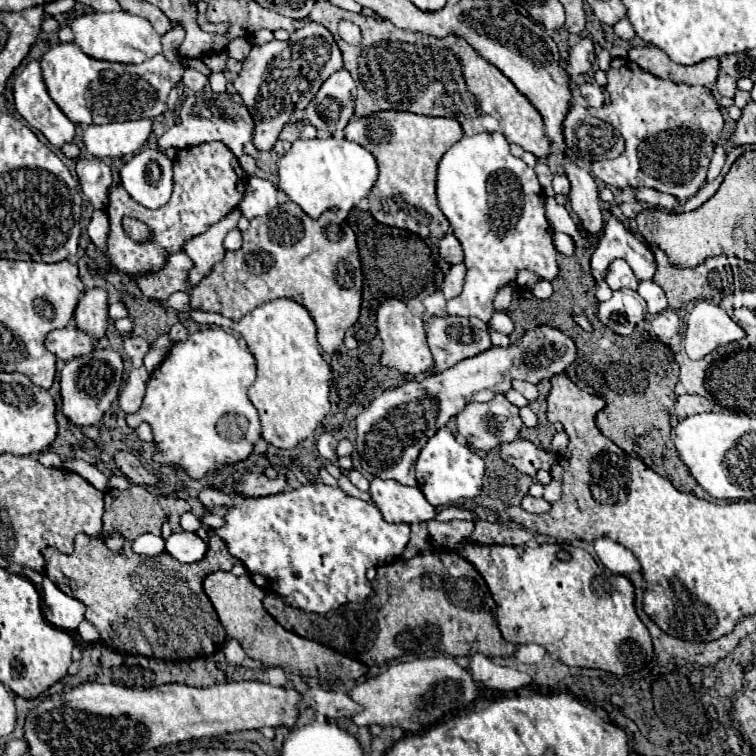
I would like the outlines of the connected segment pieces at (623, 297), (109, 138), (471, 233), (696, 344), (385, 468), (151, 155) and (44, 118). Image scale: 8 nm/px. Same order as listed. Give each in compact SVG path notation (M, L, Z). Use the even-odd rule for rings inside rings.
M616 290L610 300L598 302L598 320L620 336L630 336L644 316L646 302L636 290Z
M152 120L86 126L82 142L94 158L124 158L138 152L150 136Z
M500 132L462 136L438 164L438 206L448 218L464 250L468 268L464 290L446 302L450 316L478 316L484 322L494 314L494 296L520 270L532 270L544 280L558 276L558 250L552 244L552 226L544 216L542 188L532 168L512 156Z
M700 300L688 314L684 330L686 354L692 360L700 360L712 350L744 336L744 330L732 318L728 318L728 314L720 306L708 300Z
M540 326L536 330L526 332L526 336L522 338L522 344L518 344L518 346L490 348L484 354L466 358L440 374L430 374L420 382L404 382L402 386L382 392L378 398L374 398L370 402L368 408L364 408L356 416L356 450L360 454L362 470L376 478L392 478L404 486L416 486L412 466L414 466L420 450L452 416L456 416L462 410L464 404L488 402L494 394L504 394L506 390L510 390L512 378L520 378L530 384L538 384L542 378L552 378L556 374L562 374L566 370L566 366L574 362L574 358L576 358L576 346L566 334L562 334L560 330L550 328L550 326Z
M146 148L120 170L126 192L142 206L162 208L172 194L172 160L158 148Z
M34 60L30 62L16 78L14 78L14 106L16 110L20 112L20 116L36 130L40 130L48 140L50 144L54 146L62 146L66 142L72 142L74 138L74 124L62 114L62 110L54 104L54 100L50 98L46 86L44 86L44 80L42 80L42 70L40 70L40 64Z

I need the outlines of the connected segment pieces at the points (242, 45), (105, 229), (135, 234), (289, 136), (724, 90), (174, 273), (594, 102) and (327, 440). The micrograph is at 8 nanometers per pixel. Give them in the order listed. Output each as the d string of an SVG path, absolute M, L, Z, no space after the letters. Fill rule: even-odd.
M236 38L236 40L228 42L228 46L226 46L226 54L232 56L232 58L236 58L236 60L244 60L244 58L248 56L250 48L252 48L252 44L250 44L248 38Z
M95 210L92 214L87 233L100 253L107 253L107 237L109 233L109 220L104 210Z
M124 218L124 230L130 234L130 238L138 240L138 242L144 242L150 238L150 230L146 224L134 220L134 218Z
M296 110L290 118L290 122L284 126L284 130L280 132L280 140L286 140L286 142L294 142L298 138L316 138L318 132L316 128L308 122L306 118L306 112L304 110Z
M720 72L720 74L718 74L718 80L716 80L716 86L718 86L720 96L734 98L734 92L736 92L736 80L734 80L734 78L730 78L728 74Z
M176 252L168 256L166 266L158 274L148 274L148 276L130 276L140 290L154 300L166 300L170 294L178 290L186 290L186 278L188 270L192 268L192 260L184 252Z
M590 82L582 84L582 86L580 86L580 94L584 96L586 104L588 104L588 106L592 106L592 108L602 106L602 102L604 102L602 88L600 88L600 86L596 86L596 84L590 84ZM584 88L586 88L586 90L584 90Z
M322 434L322 436L318 436L318 452L320 452L320 456L324 456L324 458L328 458L328 460L338 460L338 456L336 456L336 446L338 446L338 442L334 440L334 436L332 434Z

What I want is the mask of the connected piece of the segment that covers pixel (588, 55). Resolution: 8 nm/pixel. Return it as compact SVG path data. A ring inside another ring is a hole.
M582 38L574 48L570 48L570 58L566 64L568 74L584 74L594 62L594 42L592 38Z

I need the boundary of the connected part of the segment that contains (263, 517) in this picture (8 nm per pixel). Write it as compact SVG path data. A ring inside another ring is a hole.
M306 484L274 496L244 498L238 506L228 508L224 518L226 526L210 530L210 534L218 534L226 542L230 554L242 560L252 574L252 580L260 588L280 594L286 604L318 614L334 610L346 602L366 600L372 592L370 582L366 580L366 570L398 560L410 536L408 524L388 524L374 504L350 498L340 488L326 484Z

